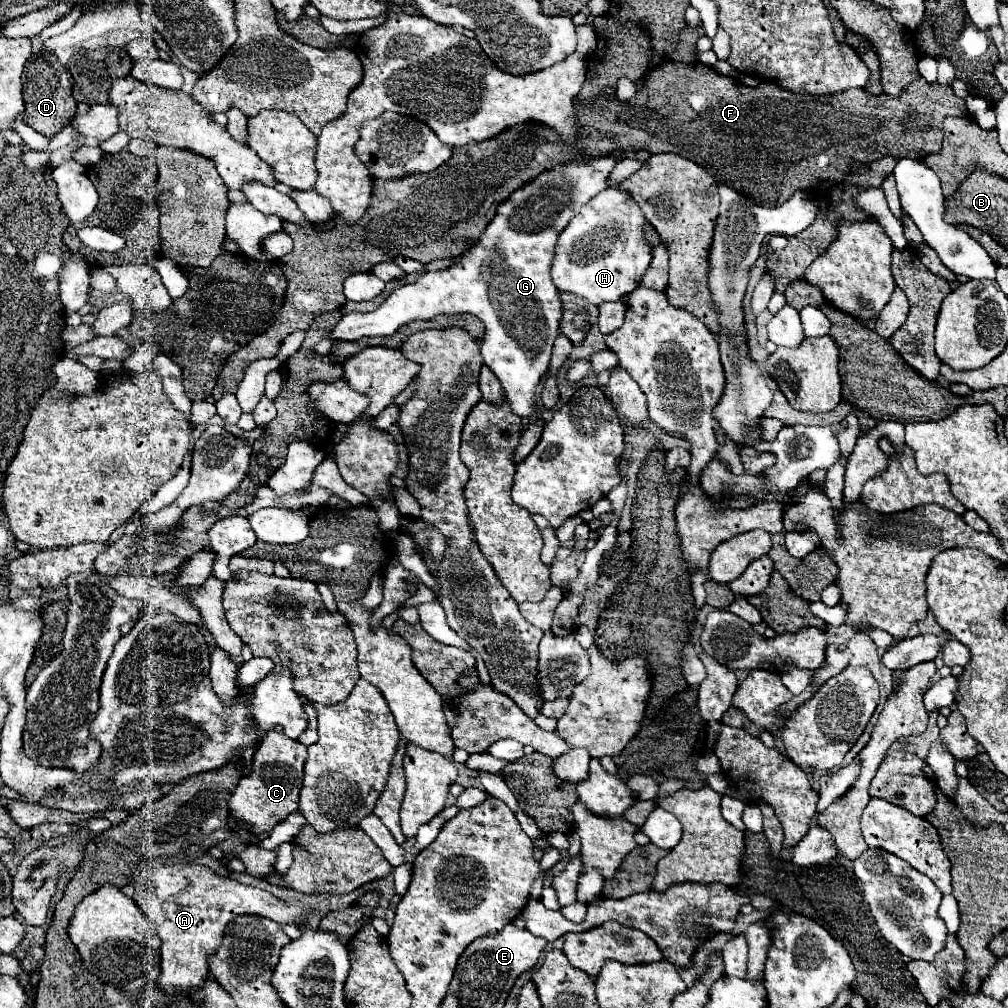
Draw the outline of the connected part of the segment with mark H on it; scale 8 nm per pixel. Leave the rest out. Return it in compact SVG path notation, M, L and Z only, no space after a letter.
M619 185L595 195L559 235L551 267L555 287L581 295L593 305L617 301L635 291L653 259L653 247L645 237L645 225L647 219L643 211Z

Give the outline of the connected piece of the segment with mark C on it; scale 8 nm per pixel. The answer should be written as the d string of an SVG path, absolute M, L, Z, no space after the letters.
M269 731L255 751L251 775L239 781L229 799L229 809L237 817L237 823L251 825L253 833L263 835L281 823L289 813L297 811L305 755L307 747L303 747L299 741L287 739L287 735L279 731Z

